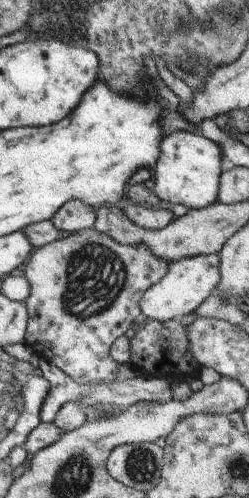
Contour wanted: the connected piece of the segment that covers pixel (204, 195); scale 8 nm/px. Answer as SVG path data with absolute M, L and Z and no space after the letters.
M184 130L174 131L162 140L161 157L155 169L154 191L168 205L180 203L189 210L199 210L219 201L221 179L228 167L222 147L204 137Z

